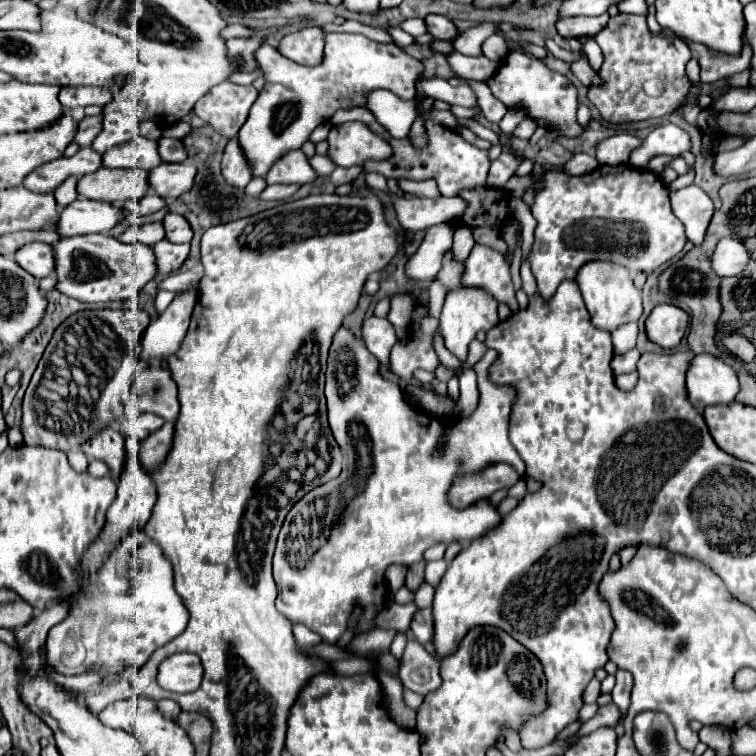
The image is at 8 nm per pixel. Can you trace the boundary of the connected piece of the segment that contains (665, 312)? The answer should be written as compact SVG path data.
M658 305L646 319L646 333L650 341L664 349L680 343L688 329L688 313L676 305Z

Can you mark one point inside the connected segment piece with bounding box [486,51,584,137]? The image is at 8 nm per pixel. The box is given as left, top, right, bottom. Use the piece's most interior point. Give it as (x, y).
(522, 82)

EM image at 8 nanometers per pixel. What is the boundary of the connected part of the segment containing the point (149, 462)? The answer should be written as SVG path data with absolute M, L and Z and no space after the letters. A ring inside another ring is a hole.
M174 421L164 423L160 431L152 433L142 445L140 445L140 459L144 467L148 467L150 473L156 473L160 465L164 463L164 457L168 455L172 447L172 437L174 437Z

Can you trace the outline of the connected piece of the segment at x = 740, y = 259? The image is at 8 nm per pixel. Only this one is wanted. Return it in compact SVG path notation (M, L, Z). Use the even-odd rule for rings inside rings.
M722 239L712 255L712 267L720 277L740 275L746 269L748 261L750 261L750 253L736 239Z

